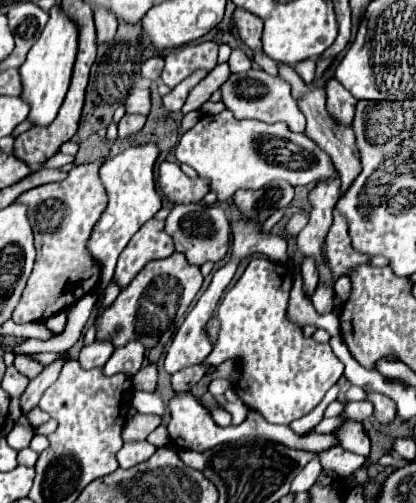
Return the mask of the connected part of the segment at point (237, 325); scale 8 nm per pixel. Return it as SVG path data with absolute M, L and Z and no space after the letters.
M265 257L249 261L245 273L219 303L217 319L221 329L215 349L201 365L193 365L171 377L175 391L191 389L203 377L207 365L221 365L225 359L241 355L241 381L235 393L249 409L259 411L269 423L289 425L311 413L323 401L325 393L343 375L343 363L335 357L329 343L303 337L301 327L285 319L293 283L287 271L287 265L273 263Z

